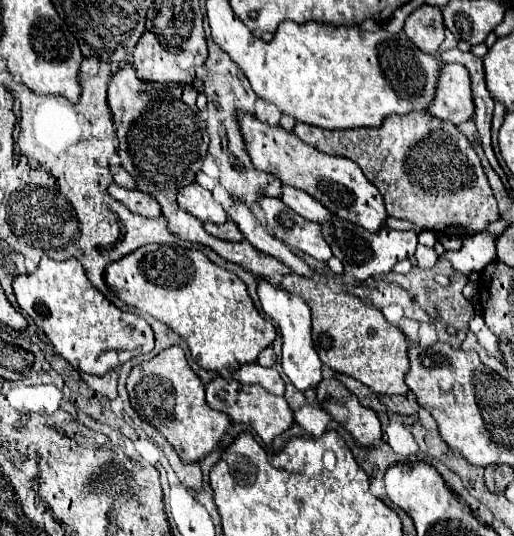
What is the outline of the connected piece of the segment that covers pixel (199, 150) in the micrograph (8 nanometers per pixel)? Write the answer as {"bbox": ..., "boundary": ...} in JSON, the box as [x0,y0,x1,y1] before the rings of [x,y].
{"bbox":[108,64,290,278],"boundary":[[[124,64],[108,82],[108,104],[118,136],[116,152],[122,158],[122,166],[136,180],[138,190],[152,194],[160,202],[170,230],[182,240],[204,244],[228,262],[240,264],[242,268],[250,270],[254,276],[260,274],[264,278],[280,278],[284,274],[290,274],[284,262],[256,250],[248,240],[224,242],[210,236],[198,218],[178,206],[178,190],[196,180],[208,148],[206,122],[200,118],[200,110],[196,108],[196,96],[198,92],[192,84],[144,82],[136,76],[134,64]]]}

